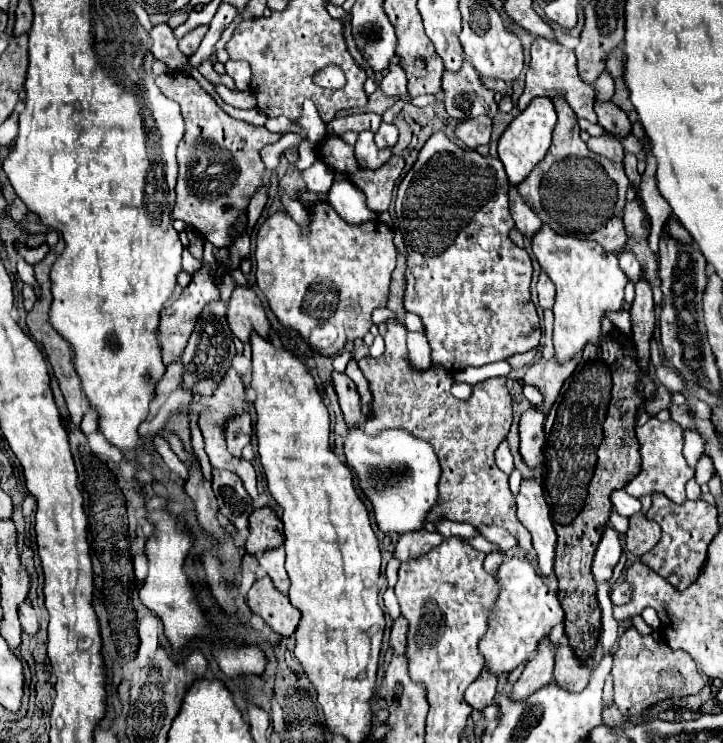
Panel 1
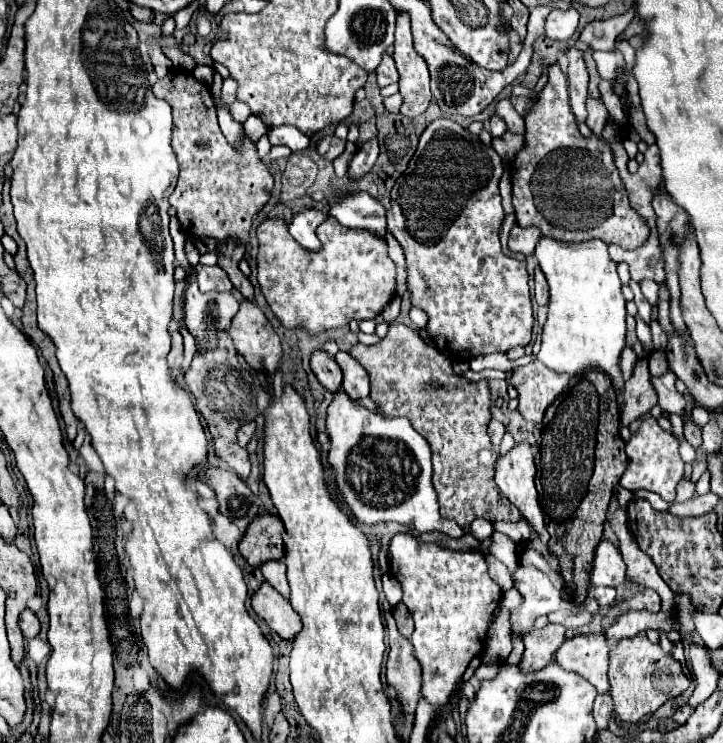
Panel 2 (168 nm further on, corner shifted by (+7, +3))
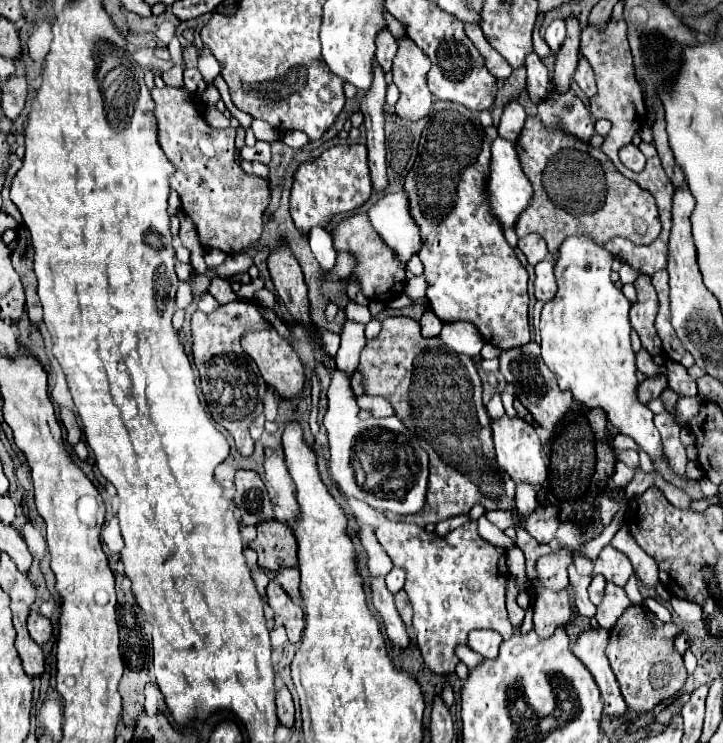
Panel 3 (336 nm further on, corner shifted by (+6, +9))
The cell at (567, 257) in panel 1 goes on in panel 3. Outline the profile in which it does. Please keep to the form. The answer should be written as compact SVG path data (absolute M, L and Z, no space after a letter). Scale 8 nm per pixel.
M573 235L559 245L555 259L555 279L557 295L545 303L541 311L541 355L545 365L555 373L561 389L571 389L573 399L587 409L601 407L607 413L607 419L619 433L625 433L637 441L637 445L647 451L651 457L661 457L661 439L659 431L653 425L653 413L649 407L637 401L635 387L635 353L631 349L631 325L629 325L629 301L611 281L611 261L613 255L599 245L591 235Z

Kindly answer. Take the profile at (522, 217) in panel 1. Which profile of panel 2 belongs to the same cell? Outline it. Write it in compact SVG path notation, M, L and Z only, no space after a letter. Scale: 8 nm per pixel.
M514 225L514 229L510 231L510 239L508 239L508 247L510 251L514 253L524 253L526 257L528 255L534 255L534 249L536 249L536 243L540 241L540 233L538 229L534 227L528 227L528 229L522 229L518 225Z

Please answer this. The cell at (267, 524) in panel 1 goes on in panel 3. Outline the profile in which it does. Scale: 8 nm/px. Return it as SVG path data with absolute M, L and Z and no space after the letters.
M267 519L257 525L257 539L249 543L259 555L259 567L277 571L297 565L297 541L287 523Z

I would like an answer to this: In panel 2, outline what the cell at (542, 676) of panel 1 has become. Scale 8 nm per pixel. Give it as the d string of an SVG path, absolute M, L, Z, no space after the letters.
M548 623L542 629L530 629L530 633L524 635L524 657L520 661L520 667L524 671L540 671L546 667L552 659L558 647L564 643L566 629L562 625Z

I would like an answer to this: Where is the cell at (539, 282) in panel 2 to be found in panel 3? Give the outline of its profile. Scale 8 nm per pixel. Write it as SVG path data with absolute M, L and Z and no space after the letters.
M541 261L535 265L535 297L539 301L551 301L555 297L557 283L553 277L553 261Z

